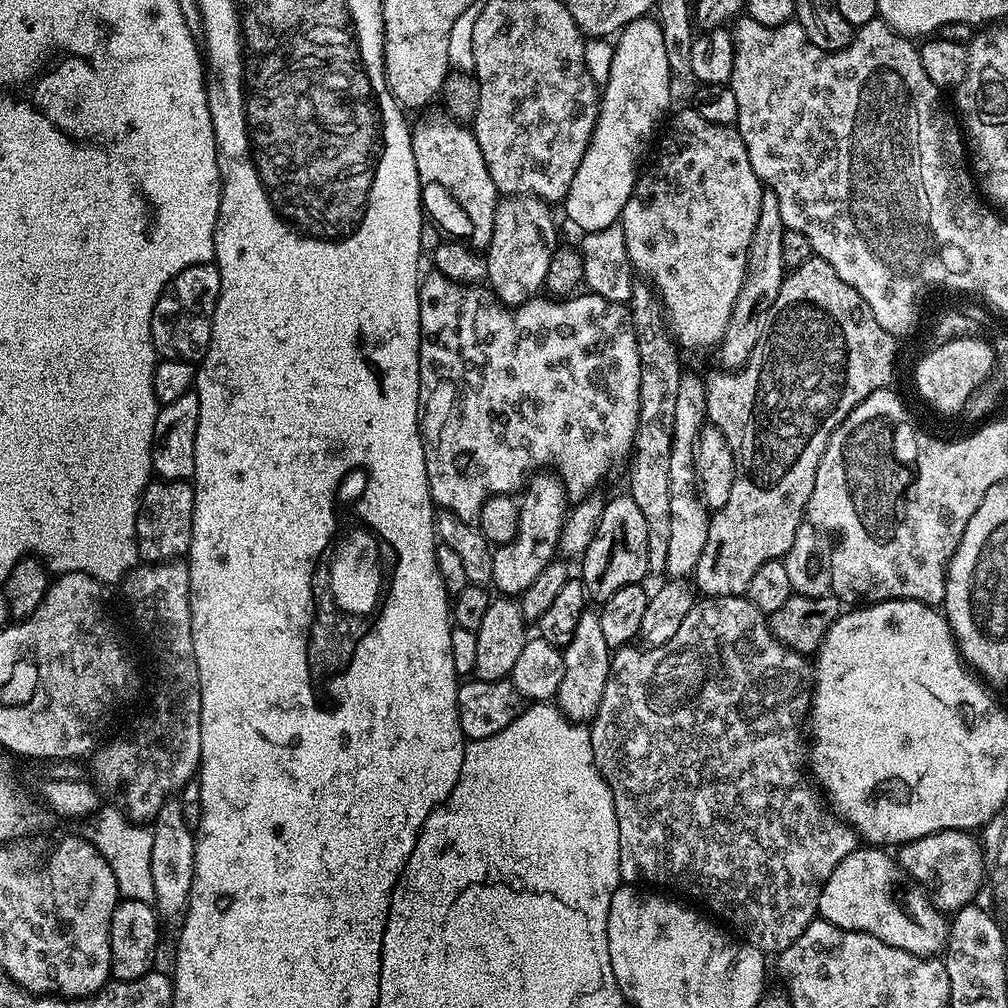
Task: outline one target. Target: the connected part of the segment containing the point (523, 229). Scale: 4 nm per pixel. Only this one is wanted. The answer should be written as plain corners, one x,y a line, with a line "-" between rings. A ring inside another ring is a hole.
509,197
499,201
494,230
486,249
486,282
496,299
515,308
533,299
544,285
547,267
558,247
549,205
536,197

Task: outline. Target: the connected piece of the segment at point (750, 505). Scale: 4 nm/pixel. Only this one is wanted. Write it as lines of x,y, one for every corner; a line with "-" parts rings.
811,258
791,269
782,282
782,290
778,290
778,298
774,298
774,306
770,306
770,314
766,318
766,330
762,330
762,338
758,338
758,346
754,346
754,354
740,368
735,370
716,370
706,380
706,420
709,425
718,429
725,436
730,450
733,452
735,472
733,485
728,493
728,500
711,513
708,521
708,537
706,546
702,546
702,558
698,558
698,566
694,573
694,581
708,598
717,596
744,596
750,586
750,578
754,578
754,570
762,566
762,562
779,560
787,554
790,546
794,546
794,534
798,534
798,526
805,523
810,494
814,490
814,478
818,470
818,462
822,462
822,454
834,434
834,430
870,394
880,388
889,387
893,382
892,371
896,368
897,337
891,336
882,326
878,326
878,318
870,310
868,303
838,274
834,274
834,266
825,260

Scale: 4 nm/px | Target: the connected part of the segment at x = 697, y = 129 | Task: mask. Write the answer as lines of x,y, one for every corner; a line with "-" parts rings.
684,106
679,109
680,113
667,121
668,129
659,137
660,153
656,156
656,165
649,172
639,173
634,190
622,210
618,225
625,234
626,254
629,255
633,273
637,277
645,276
647,283
654,289
661,305
666,321
666,327
673,341
681,349
689,348
692,352
700,352
703,348
715,349
724,341
726,328
730,322
730,314
734,310
734,302
738,298
738,290
742,290
742,282
746,274
746,262
750,250
750,238
754,238
754,226
758,222
758,210
762,206
762,194
766,191
765,185
754,174
750,166
750,158
746,154
746,146
742,142
739,131
735,127
726,124
706,122
696,113
695,107

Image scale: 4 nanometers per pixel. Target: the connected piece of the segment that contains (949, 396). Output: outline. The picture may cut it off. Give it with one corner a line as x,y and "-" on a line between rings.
967,334
955,340
937,343
916,364
916,388
928,404
940,412
956,412
992,373
992,346
987,339
975,340

